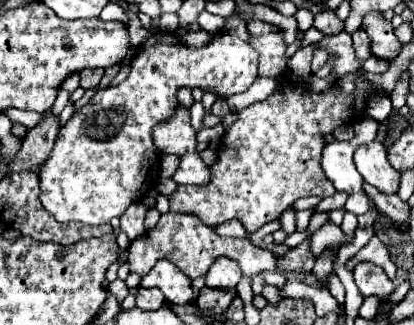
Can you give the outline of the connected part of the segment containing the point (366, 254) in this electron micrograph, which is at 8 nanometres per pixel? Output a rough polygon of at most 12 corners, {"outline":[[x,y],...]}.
{"outline":[[373,236],[345,263],[351,271],[360,261],[381,265],[389,279],[397,267],[386,244]]}

